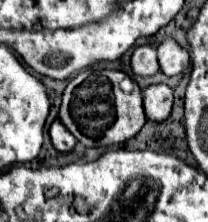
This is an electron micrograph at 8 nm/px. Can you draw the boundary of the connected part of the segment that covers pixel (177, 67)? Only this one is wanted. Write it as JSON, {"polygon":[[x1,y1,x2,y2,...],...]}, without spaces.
{"polygon":[[166,38,158,46,158,64,160,72,164,72,166,76,180,76,190,64,188,52,182,50,172,38]]}

